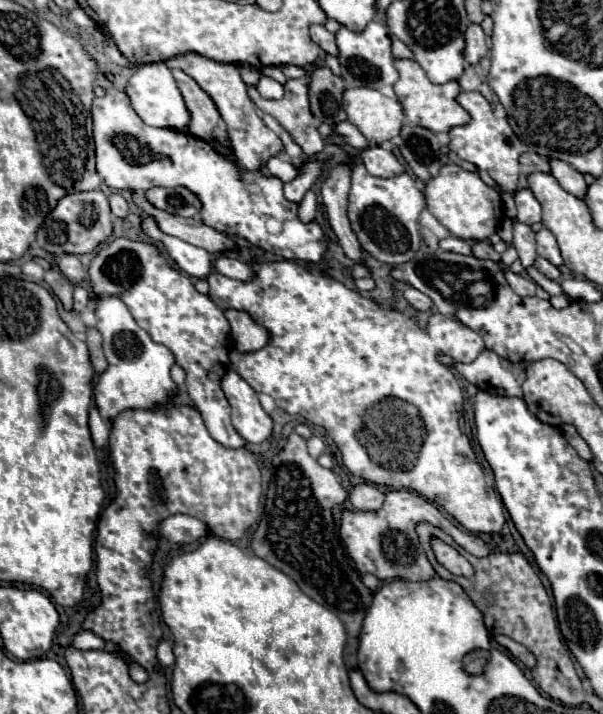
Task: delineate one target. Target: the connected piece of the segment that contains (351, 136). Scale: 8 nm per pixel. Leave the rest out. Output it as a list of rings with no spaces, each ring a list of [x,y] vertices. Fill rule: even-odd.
[[[342,121],[342,123],[338,123],[336,127],[334,127],[334,131],[336,131],[336,135],[340,135],[350,147],[354,147],[354,149],[366,149],[368,147],[368,141],[364,139],[364,135],[350,123],[350,121]]]

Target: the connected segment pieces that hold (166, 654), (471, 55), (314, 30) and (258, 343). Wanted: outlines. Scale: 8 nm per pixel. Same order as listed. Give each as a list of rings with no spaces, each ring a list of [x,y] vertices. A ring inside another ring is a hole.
[[[162,641],[158,645],[158,663],[160,667],[172,667],[174,665],[174,653],[172,653],[172,641]]]
[[[470,25],[466,31],[466,49],[464,49],[466,61],[476,65],[486,53],[488,53],[488,43],[486,43],[486,35],[484,35],[482,27]]]
[[[310,25],[310,37],[316,45],[320,45],[326,53],[336,55],[336,39],[330,31],[326,31],[324,25]]]
[[[226,309],[224,315],[230,321],[234,347],[238,351],[258,351],[268,343],[268,331],[262,325],[258,325],[246,311]]]

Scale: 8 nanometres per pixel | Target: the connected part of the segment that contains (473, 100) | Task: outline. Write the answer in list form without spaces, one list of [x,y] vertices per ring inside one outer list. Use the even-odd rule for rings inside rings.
[[[462,91],[456,97],[456,103],[466,109],[470,113],[470,121],[462,127],[452,127],[448,131],[450,135],[450,151],[454,151],[462,161],[470,161],[474,163],[480,171],[486,171],[496,185],[500,185],[502,189],[502,201],[504,201],[504,213],[506,217],[514,219],[516,217],[516,205],[514,205],[514,193],[518,187],[518,177],[520,177],[520,163],[518,157],[526,151],[526,147],[522,145],[522,141],[514,135],[514,131],[510,129],[506,119],[498,119],[492,113],[490,103],[482,97],[482,93],[476,91]]]

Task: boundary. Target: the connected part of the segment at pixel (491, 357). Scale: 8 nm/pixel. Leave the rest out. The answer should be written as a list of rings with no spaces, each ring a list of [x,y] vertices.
[[[482,351],[472,363],[468,365],[458,365],[452,363],[448,357],[442,355],[442,363],[444,365],[454,365],[458,369],[458,373],[470,381],[472,385],[476,385],[482,391],[488,391],[492,395],[502,395],[502,397],[520,397],[522,395],[522,387],[518,385],[518,381],[514,379],[514,375],[502,367],[500,363],[502,359],[492,353],[492,351]]]

